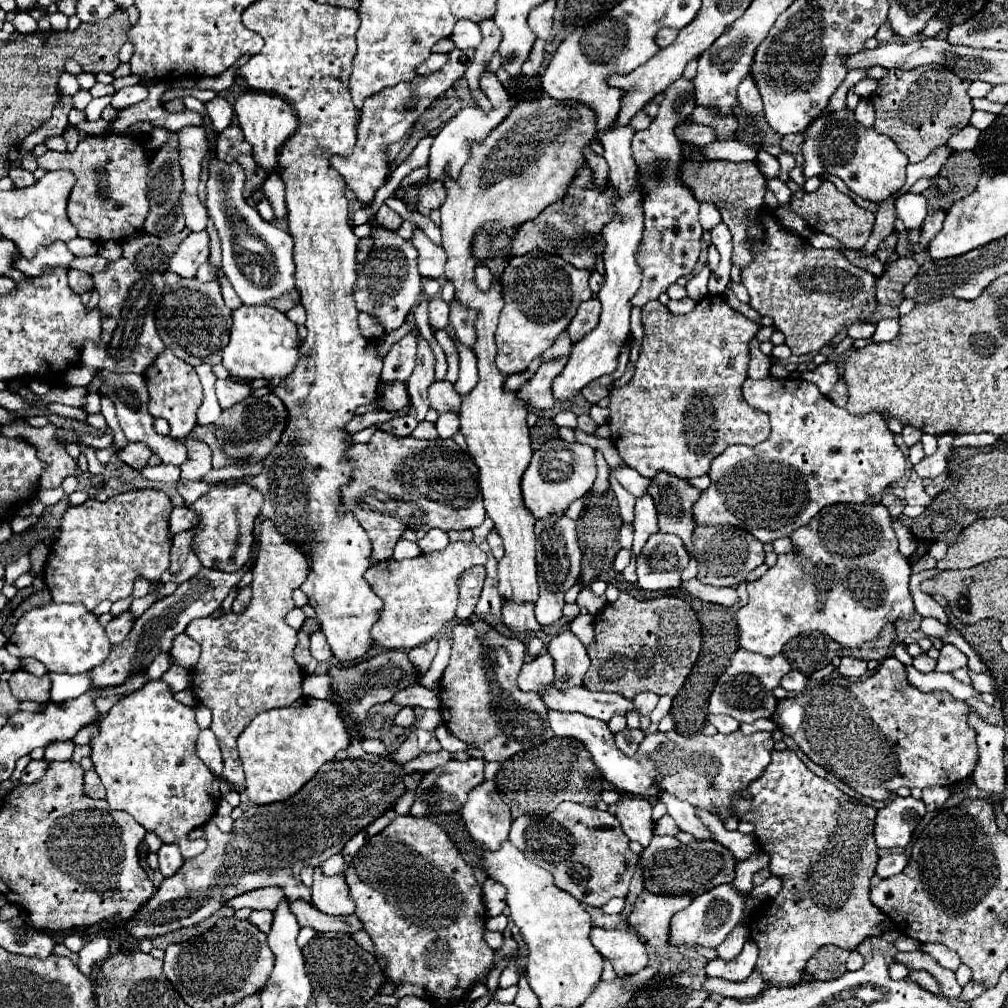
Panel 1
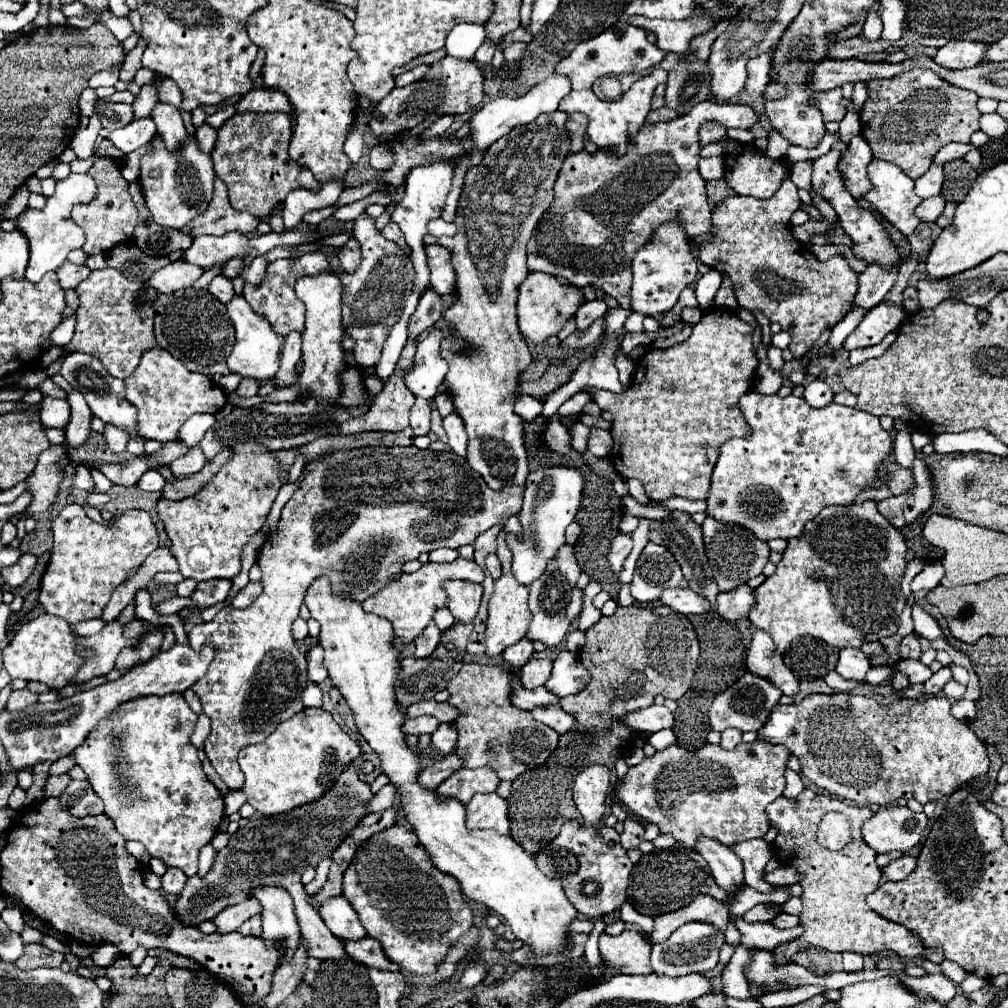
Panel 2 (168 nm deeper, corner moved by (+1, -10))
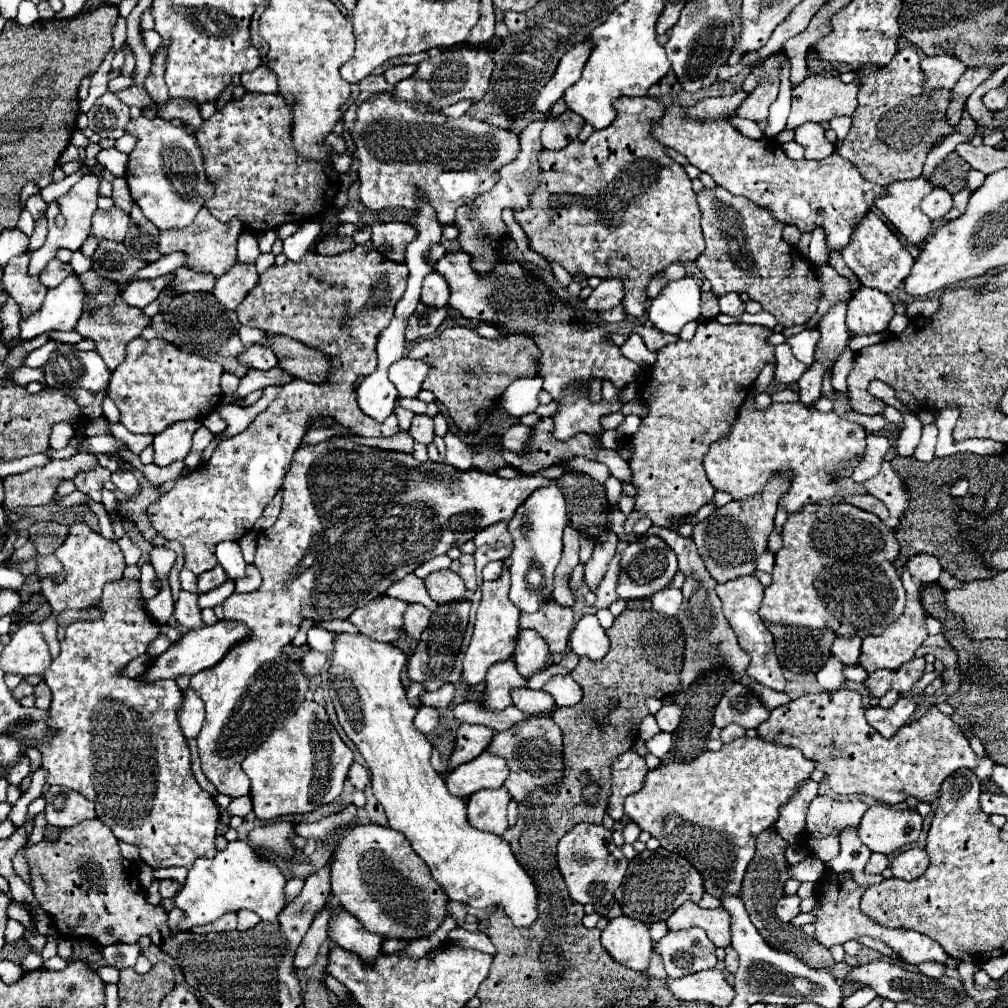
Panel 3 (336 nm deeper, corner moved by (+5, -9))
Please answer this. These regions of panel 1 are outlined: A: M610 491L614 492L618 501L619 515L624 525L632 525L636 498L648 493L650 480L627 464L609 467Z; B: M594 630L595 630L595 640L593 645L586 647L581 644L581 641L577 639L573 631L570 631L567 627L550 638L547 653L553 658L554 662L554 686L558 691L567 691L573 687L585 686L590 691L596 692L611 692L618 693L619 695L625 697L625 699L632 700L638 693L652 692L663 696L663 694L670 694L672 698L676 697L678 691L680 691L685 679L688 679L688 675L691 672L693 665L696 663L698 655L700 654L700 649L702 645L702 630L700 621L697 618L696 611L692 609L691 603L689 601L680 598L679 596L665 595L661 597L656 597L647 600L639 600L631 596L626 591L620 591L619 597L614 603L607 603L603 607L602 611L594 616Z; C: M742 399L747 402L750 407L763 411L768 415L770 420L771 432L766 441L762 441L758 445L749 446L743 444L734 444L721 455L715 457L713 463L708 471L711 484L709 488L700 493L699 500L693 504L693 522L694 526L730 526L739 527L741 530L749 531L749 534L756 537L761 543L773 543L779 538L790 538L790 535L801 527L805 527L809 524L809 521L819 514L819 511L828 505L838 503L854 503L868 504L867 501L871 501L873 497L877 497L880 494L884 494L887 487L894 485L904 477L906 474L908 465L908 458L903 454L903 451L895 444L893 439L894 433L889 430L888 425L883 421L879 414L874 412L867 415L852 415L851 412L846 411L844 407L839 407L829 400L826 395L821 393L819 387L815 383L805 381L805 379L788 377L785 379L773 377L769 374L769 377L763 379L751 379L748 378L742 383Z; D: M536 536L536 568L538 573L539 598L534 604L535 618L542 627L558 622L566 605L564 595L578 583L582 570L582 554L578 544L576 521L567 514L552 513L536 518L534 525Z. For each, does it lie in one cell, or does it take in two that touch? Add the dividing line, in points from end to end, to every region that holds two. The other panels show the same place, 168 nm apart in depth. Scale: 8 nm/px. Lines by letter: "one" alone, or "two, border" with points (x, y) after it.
A: two, border (610, 476), (623, 487), (635, 498)
B: two, border (586, 648), (589, 666), (582, 679), (583, 685)
C: one
D: one

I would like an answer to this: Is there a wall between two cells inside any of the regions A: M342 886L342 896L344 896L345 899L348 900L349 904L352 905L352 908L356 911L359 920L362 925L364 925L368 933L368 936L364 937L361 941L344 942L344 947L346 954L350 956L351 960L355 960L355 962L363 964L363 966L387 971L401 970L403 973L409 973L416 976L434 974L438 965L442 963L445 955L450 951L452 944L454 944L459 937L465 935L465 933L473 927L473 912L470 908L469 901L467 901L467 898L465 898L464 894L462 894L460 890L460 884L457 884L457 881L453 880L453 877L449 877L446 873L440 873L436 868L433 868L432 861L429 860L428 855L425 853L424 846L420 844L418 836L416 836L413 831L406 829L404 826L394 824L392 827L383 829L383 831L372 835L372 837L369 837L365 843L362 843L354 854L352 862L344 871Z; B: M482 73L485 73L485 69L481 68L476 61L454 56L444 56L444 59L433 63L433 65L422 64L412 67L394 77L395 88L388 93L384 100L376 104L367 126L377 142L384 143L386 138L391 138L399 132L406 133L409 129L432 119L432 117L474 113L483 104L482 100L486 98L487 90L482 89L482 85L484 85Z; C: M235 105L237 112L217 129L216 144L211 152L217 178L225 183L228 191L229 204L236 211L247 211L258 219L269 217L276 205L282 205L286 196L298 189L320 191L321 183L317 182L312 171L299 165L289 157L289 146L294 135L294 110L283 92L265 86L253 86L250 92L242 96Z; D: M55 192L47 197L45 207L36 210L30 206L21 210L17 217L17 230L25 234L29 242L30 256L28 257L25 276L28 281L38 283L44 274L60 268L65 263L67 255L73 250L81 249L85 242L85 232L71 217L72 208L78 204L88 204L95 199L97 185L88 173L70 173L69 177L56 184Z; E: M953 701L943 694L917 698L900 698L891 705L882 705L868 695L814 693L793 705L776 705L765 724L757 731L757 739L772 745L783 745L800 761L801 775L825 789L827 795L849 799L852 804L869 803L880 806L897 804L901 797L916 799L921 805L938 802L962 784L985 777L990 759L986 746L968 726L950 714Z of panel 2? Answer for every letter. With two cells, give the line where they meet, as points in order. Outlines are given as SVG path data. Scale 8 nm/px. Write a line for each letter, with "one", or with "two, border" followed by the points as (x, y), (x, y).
A: two, border (368, 936), (375, 938), (379, 942), (384, 954), (399, 969)
B: two, border (429, 65), (423, 77), (405, 86), (395, 87)
C: two, border (236, 112), (281, 110), (291, 116)
D: one
E: one

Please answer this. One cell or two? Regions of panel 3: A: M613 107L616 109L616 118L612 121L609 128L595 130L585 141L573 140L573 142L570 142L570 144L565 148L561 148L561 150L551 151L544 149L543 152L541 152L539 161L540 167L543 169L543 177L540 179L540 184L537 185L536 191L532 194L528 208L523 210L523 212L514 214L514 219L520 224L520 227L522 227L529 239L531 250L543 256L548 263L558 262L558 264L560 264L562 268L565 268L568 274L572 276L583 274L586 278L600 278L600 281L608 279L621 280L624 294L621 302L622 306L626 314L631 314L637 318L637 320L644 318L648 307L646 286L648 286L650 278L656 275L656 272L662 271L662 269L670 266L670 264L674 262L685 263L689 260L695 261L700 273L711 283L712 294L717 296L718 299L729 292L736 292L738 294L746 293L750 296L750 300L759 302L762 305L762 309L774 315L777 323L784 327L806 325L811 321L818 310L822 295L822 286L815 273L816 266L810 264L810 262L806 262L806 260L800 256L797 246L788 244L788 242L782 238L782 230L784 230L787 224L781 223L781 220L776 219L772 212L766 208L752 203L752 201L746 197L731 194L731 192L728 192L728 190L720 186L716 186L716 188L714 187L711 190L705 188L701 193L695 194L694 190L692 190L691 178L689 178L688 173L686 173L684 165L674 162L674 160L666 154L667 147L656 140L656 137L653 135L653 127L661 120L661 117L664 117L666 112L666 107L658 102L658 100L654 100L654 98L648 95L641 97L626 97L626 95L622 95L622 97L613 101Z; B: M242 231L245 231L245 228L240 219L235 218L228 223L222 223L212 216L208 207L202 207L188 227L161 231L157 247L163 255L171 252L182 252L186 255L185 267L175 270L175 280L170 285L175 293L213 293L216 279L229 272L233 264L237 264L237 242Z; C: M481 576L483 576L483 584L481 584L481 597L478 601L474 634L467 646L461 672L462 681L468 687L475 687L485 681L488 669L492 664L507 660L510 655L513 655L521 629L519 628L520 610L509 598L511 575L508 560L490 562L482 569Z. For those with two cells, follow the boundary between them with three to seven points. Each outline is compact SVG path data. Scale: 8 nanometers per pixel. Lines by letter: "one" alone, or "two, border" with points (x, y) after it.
A: two, border (697, 194), (696, 202), (701, 211), (700, 226), (704, 246), (695, 260)
B: two, border (185, 267), (196, 271), (207, 271), (216, 278)
C: two, border (503, 561), (499, 576), (493, 580), (483, 581)

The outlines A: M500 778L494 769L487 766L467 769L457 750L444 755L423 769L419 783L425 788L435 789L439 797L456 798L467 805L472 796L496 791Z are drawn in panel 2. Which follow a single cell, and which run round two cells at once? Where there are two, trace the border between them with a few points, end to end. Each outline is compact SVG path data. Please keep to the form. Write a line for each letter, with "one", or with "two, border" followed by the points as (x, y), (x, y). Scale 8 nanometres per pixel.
A: two, border (462, 765), (449, 775), (435, 789)

